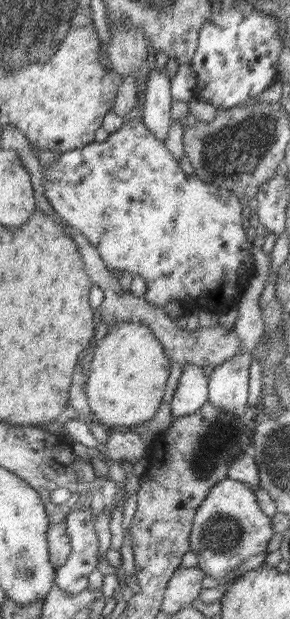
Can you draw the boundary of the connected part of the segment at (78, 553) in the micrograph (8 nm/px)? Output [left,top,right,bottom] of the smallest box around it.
[56,498,99,594]

